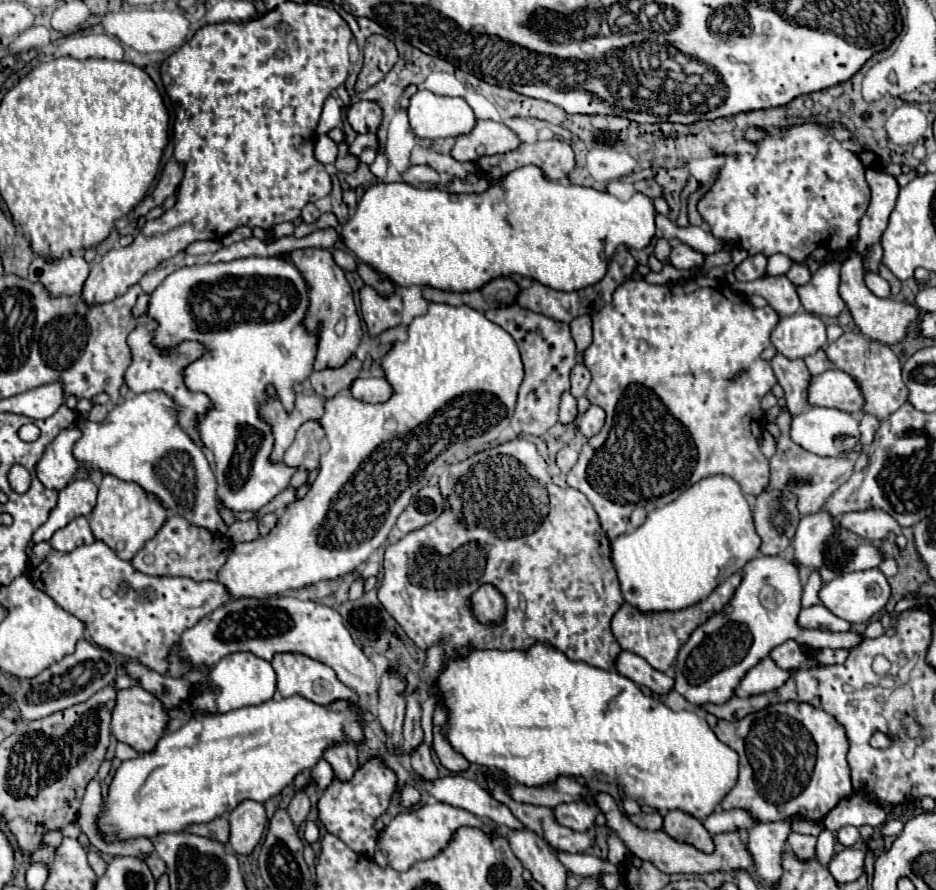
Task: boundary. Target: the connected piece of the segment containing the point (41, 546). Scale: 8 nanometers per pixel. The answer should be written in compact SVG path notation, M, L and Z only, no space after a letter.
M44 541L38 544L34 544L33 547L31 548L31 554L29 556L29 561L31 566L37 567L40 564L40 561L42 561L50 551L51 551L51 546L49 542Z

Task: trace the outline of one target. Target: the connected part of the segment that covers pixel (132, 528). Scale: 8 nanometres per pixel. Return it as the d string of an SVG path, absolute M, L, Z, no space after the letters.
M104 475L98 489L98 503L88 521L98 541L104 541L120 559L130 561L146 545L146 541L156 535L166 517L166 509L152 495L144 493L136 483L126 483L118 477Z

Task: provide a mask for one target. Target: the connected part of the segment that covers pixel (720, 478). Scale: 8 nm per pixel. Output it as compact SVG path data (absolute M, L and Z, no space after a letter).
M712 475L688 487L668 505L652 511L634 533L616 537L612 541L612 563L622 585L622 595L630 605L640 611L678 611L708 597L716 585L756 557L758 549L760 537L754 531L752 511L740 485L728 475Z

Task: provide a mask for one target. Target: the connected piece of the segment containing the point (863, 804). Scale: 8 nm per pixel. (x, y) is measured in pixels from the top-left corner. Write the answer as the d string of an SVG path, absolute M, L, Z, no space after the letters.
M850 795L848 799L840 801L826 817L824 817L824 827L834 825L834 829L840 829L844 825L870 825L870 827L880 827L886 823L886 809L860 797L860 795Z

